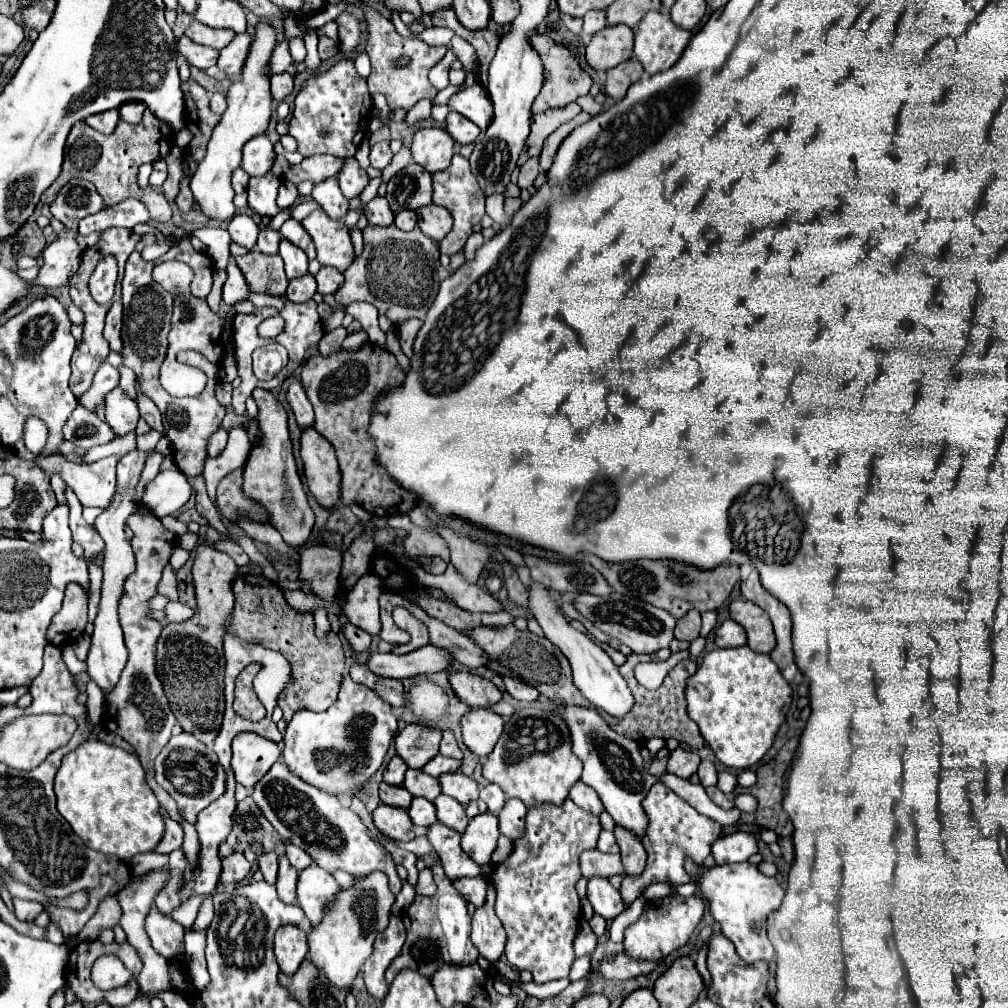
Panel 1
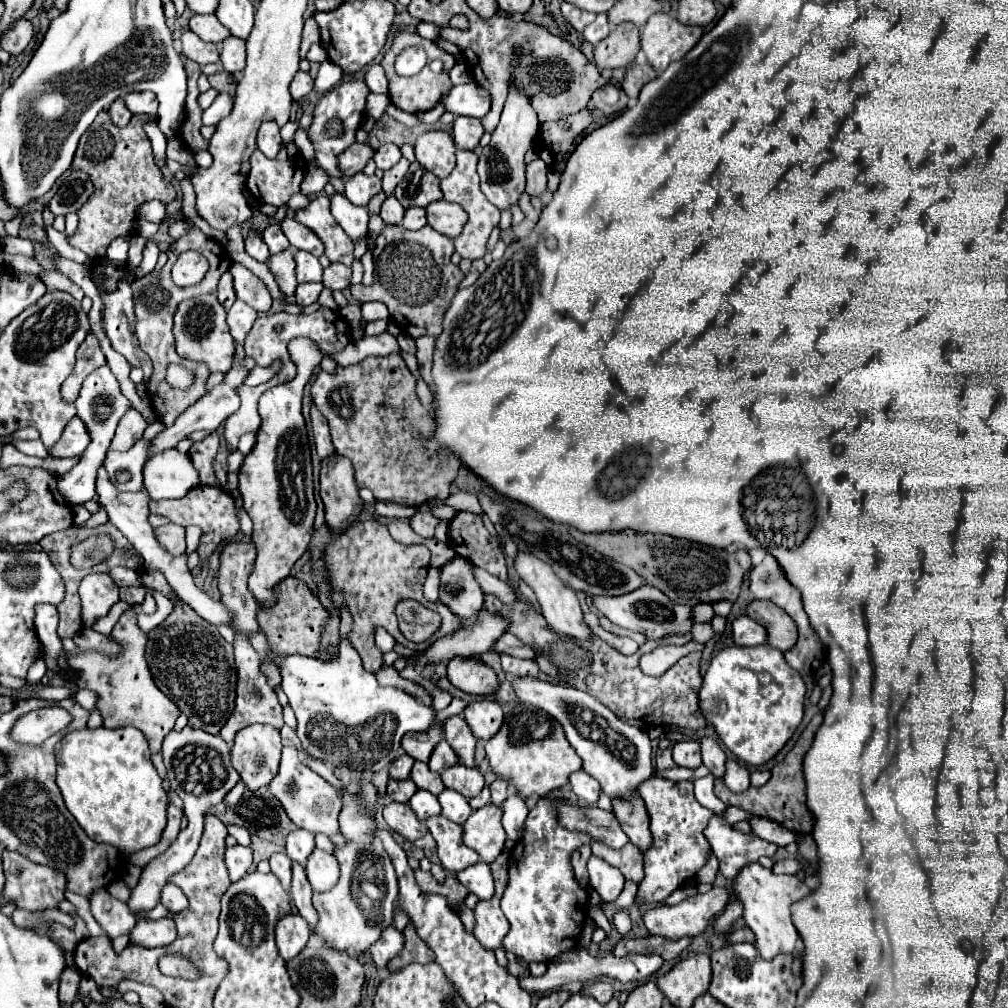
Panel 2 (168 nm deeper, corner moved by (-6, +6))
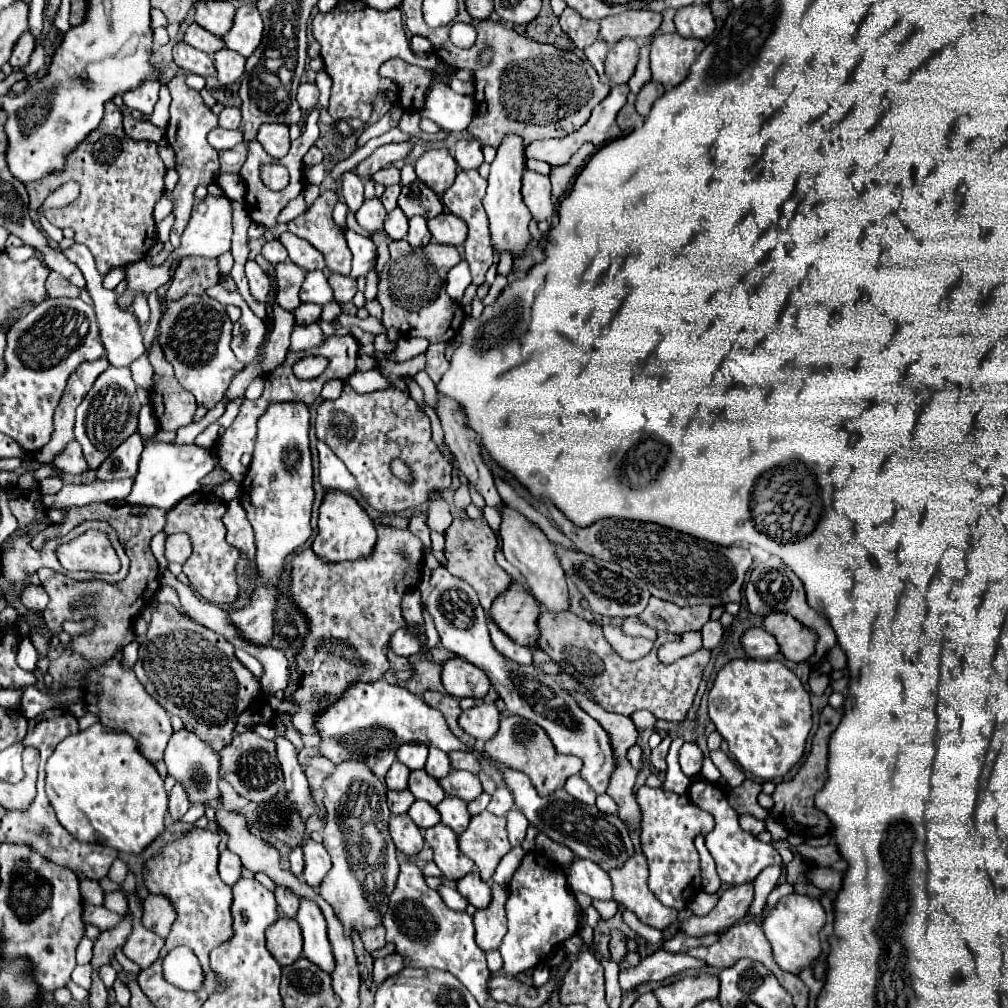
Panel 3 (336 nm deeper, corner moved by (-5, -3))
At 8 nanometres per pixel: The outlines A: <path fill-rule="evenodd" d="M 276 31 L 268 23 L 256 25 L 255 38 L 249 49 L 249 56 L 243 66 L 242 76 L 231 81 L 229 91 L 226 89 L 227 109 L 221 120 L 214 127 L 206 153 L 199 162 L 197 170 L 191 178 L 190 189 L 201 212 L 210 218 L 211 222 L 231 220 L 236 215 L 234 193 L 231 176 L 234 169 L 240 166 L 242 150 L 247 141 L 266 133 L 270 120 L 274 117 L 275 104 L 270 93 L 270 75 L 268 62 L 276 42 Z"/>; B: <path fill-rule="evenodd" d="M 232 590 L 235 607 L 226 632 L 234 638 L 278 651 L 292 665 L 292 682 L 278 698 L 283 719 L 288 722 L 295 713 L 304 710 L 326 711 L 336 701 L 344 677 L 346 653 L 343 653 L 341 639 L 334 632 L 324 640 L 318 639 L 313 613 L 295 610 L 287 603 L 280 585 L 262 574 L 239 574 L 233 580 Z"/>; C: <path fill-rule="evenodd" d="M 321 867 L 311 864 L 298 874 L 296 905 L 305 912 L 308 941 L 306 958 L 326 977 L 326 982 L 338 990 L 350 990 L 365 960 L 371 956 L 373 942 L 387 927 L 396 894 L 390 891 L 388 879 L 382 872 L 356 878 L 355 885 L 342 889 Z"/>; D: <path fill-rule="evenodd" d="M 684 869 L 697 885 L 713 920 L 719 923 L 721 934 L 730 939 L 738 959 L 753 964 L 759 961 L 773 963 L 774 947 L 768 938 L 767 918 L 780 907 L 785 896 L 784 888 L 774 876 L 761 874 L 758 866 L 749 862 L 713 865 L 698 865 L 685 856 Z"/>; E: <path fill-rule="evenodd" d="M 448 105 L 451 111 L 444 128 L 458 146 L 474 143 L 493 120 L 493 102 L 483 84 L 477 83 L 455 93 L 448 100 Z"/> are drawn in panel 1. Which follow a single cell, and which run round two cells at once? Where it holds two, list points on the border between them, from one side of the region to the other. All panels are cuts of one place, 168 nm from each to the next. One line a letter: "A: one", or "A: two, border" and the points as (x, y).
A: one
B: one
C: two, border (342, 889), (325, 907), (323, 918), (320, 922), (308, 927)
D: one
E: two, border (451, 110), (456, 110), (466, 116), (481, 132)

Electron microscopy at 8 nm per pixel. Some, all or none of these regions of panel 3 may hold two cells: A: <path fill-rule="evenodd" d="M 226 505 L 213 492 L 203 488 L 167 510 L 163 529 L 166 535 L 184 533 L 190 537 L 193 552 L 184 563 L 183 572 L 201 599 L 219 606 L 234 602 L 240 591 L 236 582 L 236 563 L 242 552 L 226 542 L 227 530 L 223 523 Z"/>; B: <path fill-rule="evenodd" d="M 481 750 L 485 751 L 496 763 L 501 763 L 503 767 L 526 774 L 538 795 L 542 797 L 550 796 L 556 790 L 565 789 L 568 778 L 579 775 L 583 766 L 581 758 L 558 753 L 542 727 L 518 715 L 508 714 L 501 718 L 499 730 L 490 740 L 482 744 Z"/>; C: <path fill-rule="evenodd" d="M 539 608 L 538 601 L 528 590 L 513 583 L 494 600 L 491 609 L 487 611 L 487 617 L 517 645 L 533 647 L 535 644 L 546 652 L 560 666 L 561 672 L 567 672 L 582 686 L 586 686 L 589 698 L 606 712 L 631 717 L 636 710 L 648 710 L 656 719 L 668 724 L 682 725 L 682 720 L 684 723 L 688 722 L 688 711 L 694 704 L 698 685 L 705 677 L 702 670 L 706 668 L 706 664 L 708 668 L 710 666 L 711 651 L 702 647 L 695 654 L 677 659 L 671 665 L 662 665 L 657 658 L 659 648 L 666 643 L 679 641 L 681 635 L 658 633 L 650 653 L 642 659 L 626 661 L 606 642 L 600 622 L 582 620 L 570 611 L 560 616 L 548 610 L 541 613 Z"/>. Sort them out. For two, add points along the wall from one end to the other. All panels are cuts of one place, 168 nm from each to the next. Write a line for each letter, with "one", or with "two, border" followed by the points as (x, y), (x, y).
A: one
B: one
C: two, border (541, 613), (536, 619), (538, 635), (535, 643)

